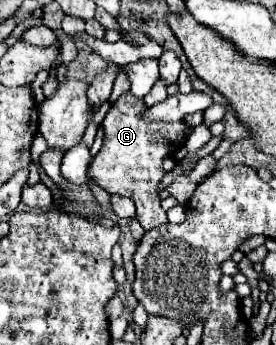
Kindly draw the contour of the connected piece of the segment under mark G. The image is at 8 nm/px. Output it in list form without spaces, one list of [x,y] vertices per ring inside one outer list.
[[[132,92],[122,94],[118,102],[112,104],[102,122],[104,144],[88,168],[88,178],[96,180],[110,194],[132,198],[136,204],[136,220],[142,224],[144,230],[150,230],[168,222],[158,196],[158,186],[164,176],[162,160],[184,146],[190,132],[190,124],[184,120],[148,122],[144,118],[146,108],[148,106],[144,104],[144,100],[136,98]]]

